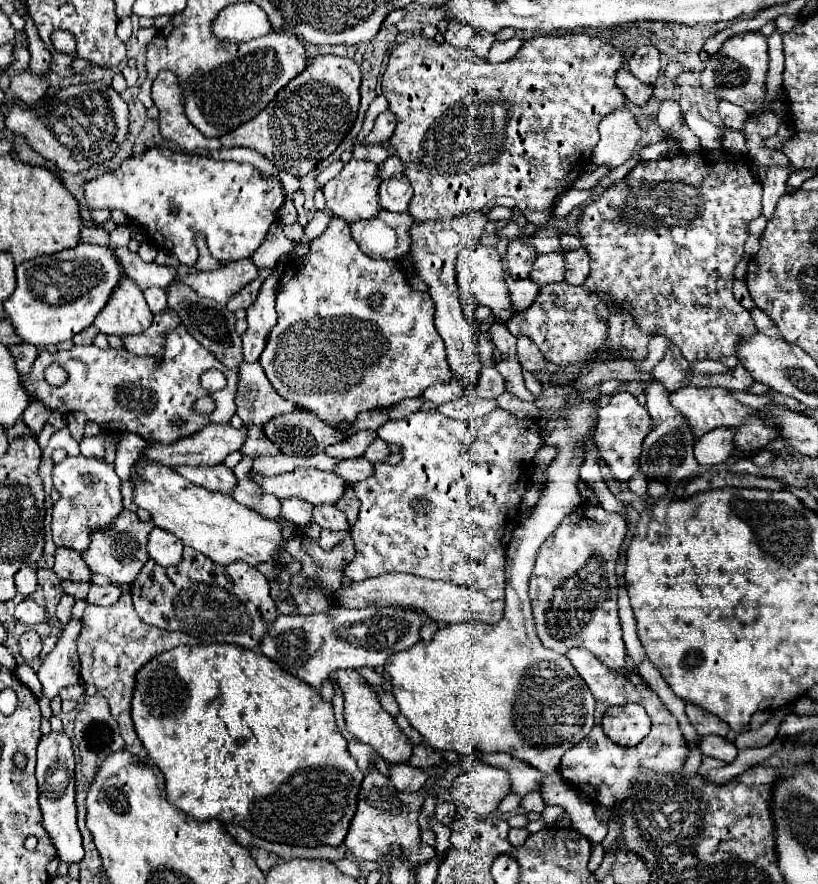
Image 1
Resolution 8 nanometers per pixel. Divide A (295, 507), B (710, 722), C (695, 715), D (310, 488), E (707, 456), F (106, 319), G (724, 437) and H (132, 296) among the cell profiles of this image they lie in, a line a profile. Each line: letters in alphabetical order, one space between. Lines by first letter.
A
B C
D
E G
F H

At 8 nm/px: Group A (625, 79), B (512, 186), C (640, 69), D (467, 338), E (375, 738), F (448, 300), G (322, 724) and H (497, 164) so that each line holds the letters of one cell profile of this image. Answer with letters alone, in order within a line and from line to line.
A
B H
C
D F
E
G

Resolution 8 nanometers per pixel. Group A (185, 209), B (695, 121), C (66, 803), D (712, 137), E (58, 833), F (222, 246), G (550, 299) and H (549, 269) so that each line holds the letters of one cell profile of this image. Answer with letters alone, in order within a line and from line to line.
A F
B D
C E
G
H

